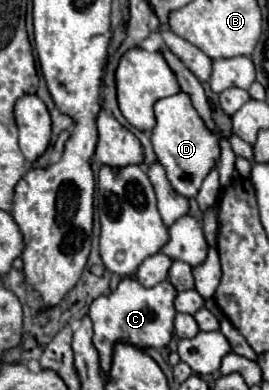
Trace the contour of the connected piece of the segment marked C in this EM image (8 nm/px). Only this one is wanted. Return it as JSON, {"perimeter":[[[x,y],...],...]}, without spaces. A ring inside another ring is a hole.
{"perimeter":[[[123,278],[111,294],[101,296],[91,304],[89,316],[93,320],[93,330],[95,330],[93,344],[99,350],[103,372],[109,370],[113,344],[119,340],[131,342],[139,348],[163,348],[169,344],[173,336],[173,320],[177,314],[173,306],[175,296],[177,290],[169,280],[163,280],[155,288],[145,288],[135,278]]]}

